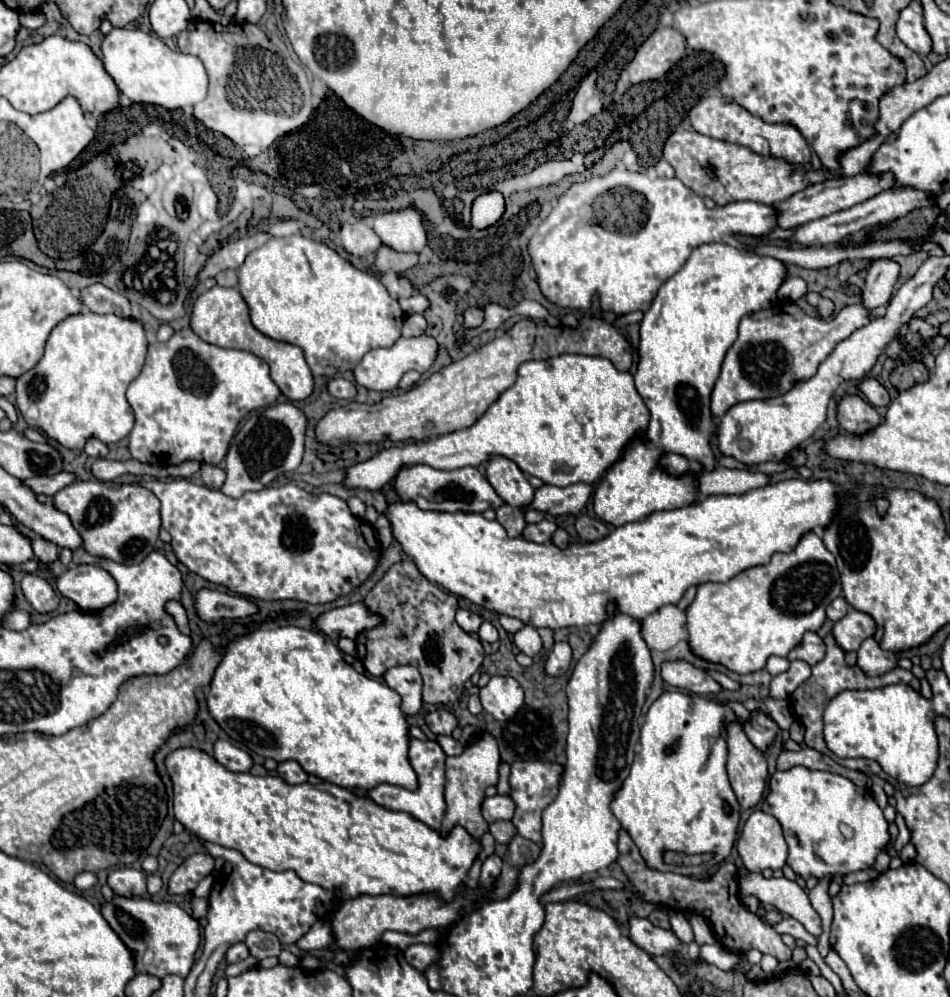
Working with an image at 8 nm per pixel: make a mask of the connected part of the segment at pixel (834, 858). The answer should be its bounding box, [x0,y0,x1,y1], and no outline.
[762,766,890,880]

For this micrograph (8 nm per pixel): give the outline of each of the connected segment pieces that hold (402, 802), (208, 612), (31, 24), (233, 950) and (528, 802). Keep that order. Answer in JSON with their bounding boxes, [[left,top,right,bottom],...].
[[368,738,446,830],[196,590,258,622],[19,11,46,31],[226,942,248,964],[510,760,562,844]]

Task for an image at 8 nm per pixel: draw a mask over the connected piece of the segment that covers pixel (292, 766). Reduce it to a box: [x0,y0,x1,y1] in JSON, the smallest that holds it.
[276,760,308,784]

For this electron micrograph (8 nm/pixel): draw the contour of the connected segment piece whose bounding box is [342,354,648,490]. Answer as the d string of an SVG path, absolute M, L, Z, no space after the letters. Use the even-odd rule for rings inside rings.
M562 354L548 360L532 360L524 362L518 368L518 380L512 388L508 388L482 416L480 420L464 430L454 430L444 436L410 442L404 446L386 448L366 462L358 462L346 468L342 486L356 490L382 490L404 466L428 464L438 470L456 470L464 466L480 466L488 460L488 456L506 456L518 464L524 474L540 478L544 484L552 486L570 486L576 482L594 484L600 480L612 464L616 464L626 446L632 442L636 432L644 432L648 428L648 408L640 394L636 392L634 378L630 372L620 372L606 358L592 358L580 354Z

